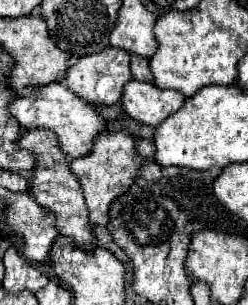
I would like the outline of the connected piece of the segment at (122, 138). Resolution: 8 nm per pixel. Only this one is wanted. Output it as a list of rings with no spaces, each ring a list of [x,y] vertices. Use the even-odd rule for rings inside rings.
[[[124,131],[98,135],[92,141],[92,149],[88,155],[82,155],[82,157],[70,161],[68,167],[82,185],[92,225],[106,225],[108,223],[108,205],[112,203],[112,199],[116,199],[118,195],[128,191],[134,177],[138,175],[140,163],[142,163],[142,159],[136,155],[134,139],[132,139],[132,135],[128,135]]]

